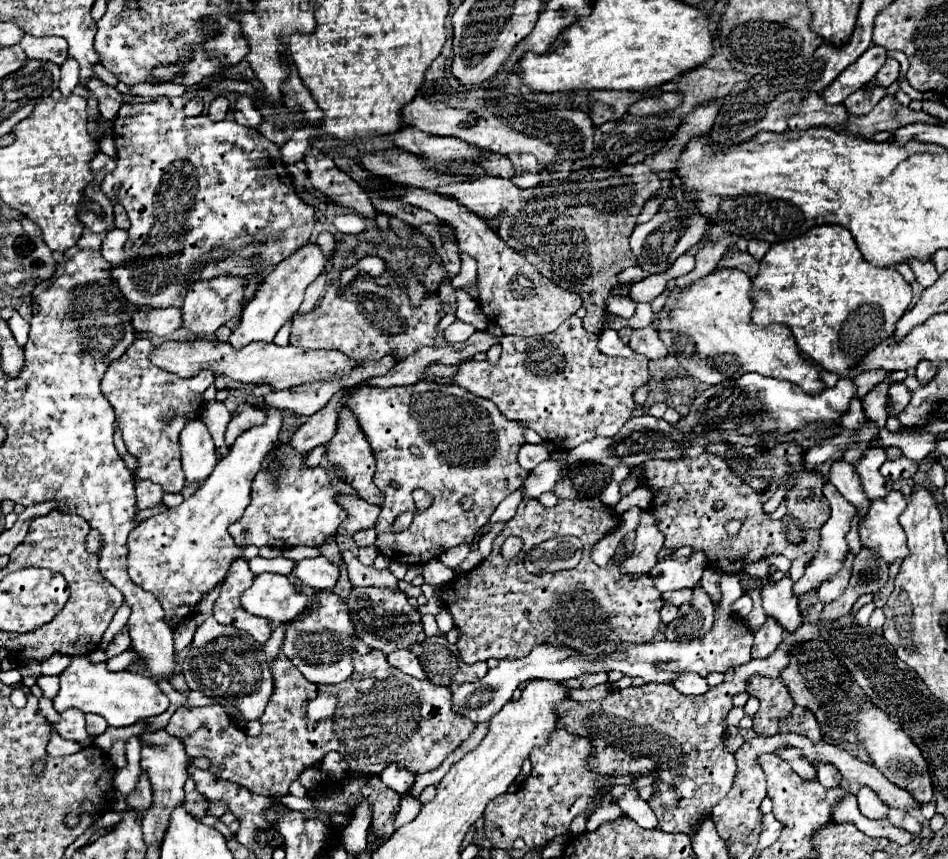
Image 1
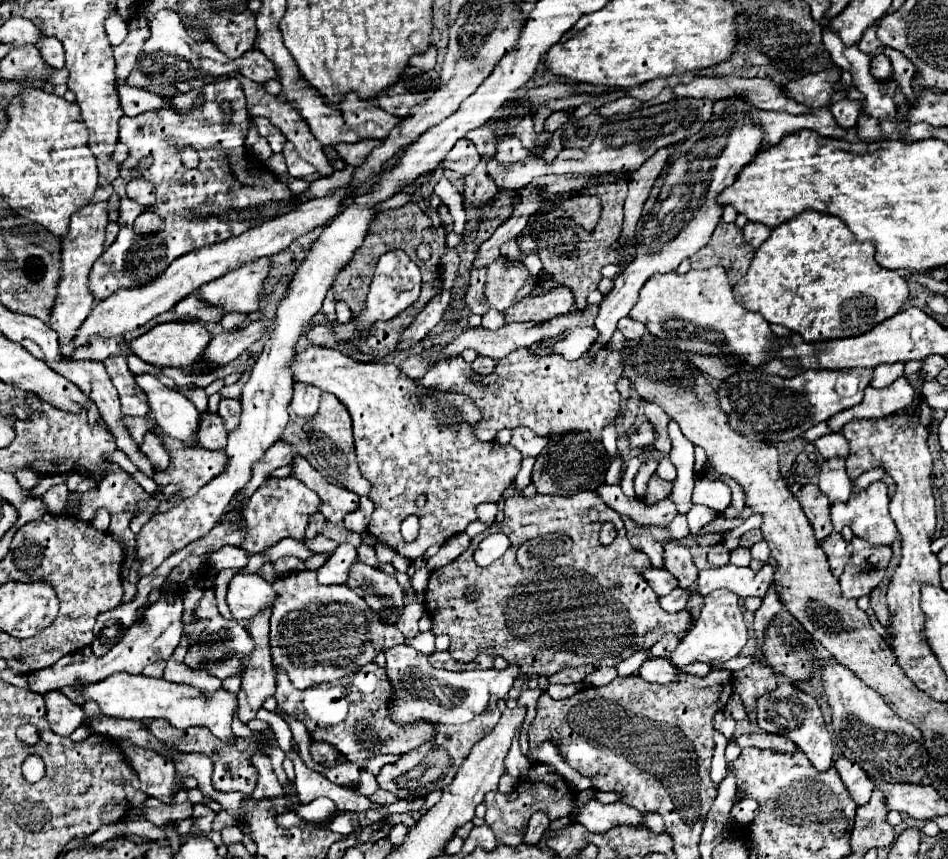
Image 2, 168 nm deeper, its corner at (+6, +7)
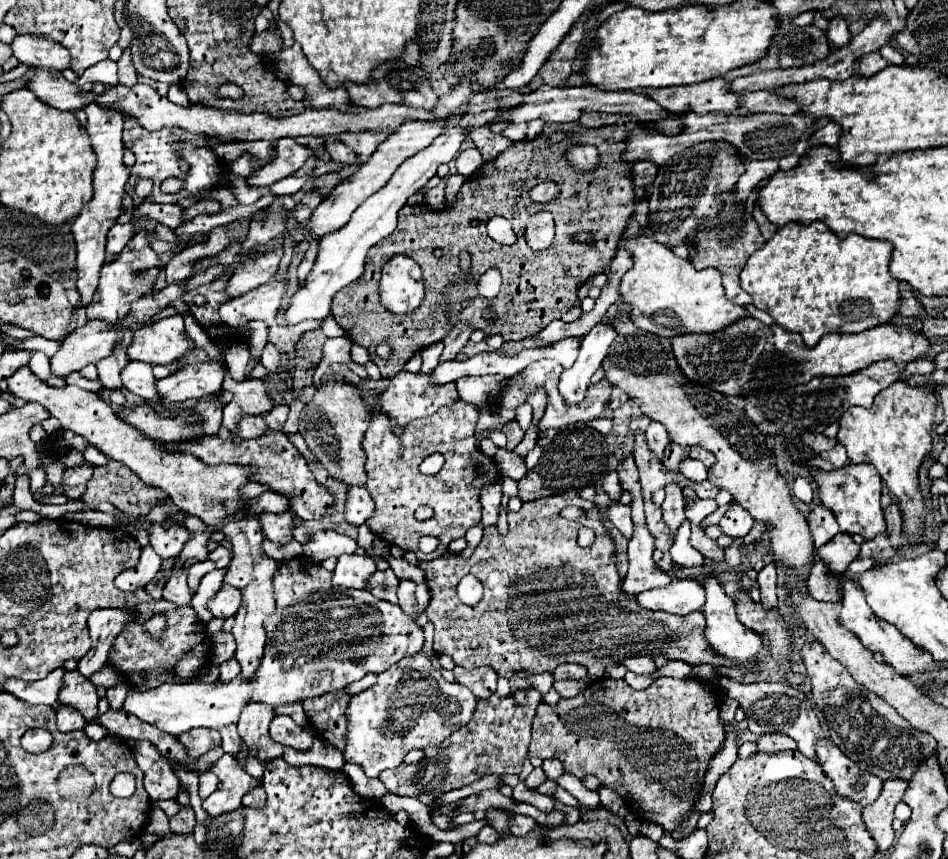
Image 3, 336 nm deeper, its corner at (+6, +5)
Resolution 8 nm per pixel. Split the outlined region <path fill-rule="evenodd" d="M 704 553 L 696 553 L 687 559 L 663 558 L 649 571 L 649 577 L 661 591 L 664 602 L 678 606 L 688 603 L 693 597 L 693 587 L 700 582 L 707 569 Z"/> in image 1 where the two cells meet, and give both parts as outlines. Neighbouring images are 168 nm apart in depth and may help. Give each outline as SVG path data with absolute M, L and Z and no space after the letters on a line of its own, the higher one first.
M696 553L687 559L663 558L649 571L649 577L661 593L683 588L693 588L700 582L707 569L704 553Z
M683 588L675 591L661 593L664 602L670 603L678 608L678 606L688 603L693 597L693 588Z

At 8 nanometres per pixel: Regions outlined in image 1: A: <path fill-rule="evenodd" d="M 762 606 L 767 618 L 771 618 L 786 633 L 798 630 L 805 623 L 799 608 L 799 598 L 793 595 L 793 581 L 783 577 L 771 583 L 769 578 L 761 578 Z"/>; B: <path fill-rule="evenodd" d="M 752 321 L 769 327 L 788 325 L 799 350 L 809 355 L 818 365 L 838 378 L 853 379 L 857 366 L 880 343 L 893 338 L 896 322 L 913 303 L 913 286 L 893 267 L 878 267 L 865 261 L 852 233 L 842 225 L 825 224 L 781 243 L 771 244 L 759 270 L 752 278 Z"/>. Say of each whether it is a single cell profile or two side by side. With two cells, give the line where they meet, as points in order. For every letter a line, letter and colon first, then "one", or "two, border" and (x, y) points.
A: one
B: one

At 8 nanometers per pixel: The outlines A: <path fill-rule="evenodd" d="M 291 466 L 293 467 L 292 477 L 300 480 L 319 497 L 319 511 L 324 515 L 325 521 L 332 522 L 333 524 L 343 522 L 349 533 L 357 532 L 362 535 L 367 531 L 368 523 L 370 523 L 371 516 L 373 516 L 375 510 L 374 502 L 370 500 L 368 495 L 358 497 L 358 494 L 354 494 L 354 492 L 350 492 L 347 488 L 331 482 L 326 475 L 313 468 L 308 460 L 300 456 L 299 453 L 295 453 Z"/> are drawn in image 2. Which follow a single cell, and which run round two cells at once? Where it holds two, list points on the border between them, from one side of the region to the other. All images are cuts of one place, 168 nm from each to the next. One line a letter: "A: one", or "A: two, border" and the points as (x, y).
A: two, border (359, 497), (357, 507), (350, 511), (342, 519), (343, 521)

